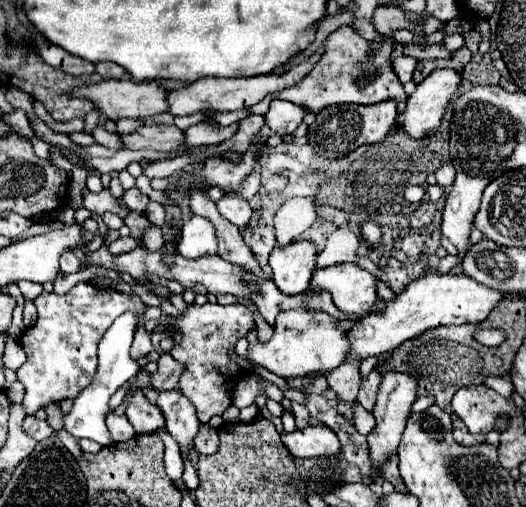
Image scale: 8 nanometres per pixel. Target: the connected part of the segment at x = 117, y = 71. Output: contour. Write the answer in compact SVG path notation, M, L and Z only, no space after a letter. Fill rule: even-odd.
M99 61L95 63L95 71L103 77L103 79L121 79L125 69L117 63L111 63L111 61Z

